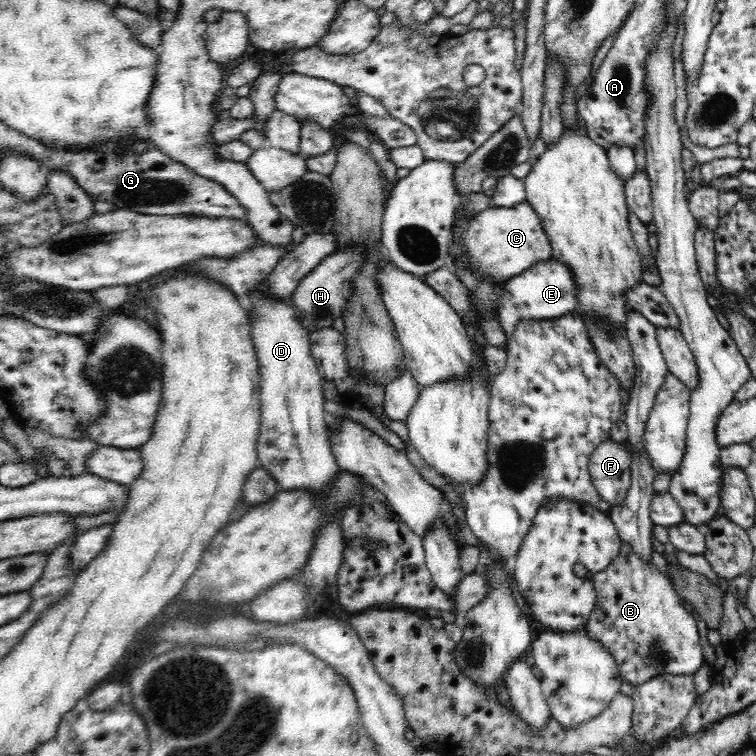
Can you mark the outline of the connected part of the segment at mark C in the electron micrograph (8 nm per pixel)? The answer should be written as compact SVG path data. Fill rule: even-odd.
M528 201L520 202L520 204L516 204L516 206L511 206L510 208L492 206L478 213L470 222L466 234L462 236L462 241L468 247L468 253L470 253L470 261L472 261L474 271L478 269L476 273L480 277L492 275L500 283L506 282L510 277L522 274L524 271L532 268L536 262L548 260L552 257L550 237L544 231L544 225L542 225L536 210L534 210L534 207Z

